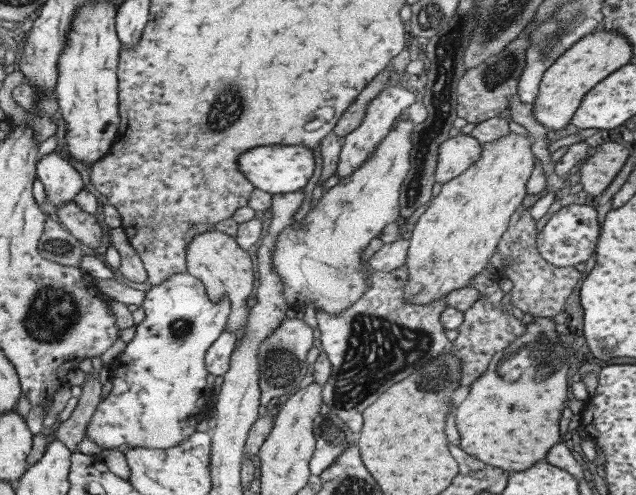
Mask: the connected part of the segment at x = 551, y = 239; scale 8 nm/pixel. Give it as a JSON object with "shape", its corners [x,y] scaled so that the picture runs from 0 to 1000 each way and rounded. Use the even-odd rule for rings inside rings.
{"shape":[[[896,412],[873,428],[857,451],[843,479],[843,495],[849,513],[866,535],[898,539],[923,527],[932,515],[939,499],[939,479],[942,479],[942,446],[936,418],[925,412]]]}

